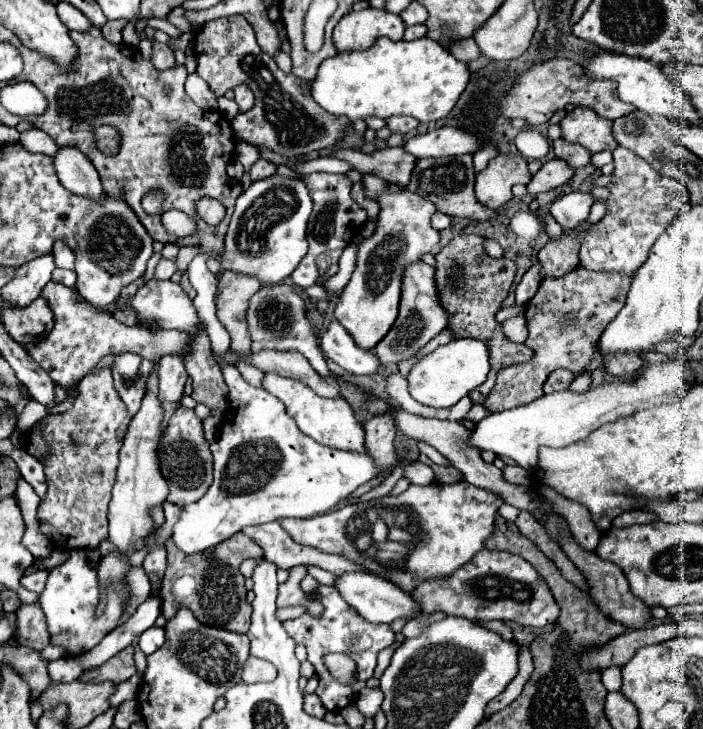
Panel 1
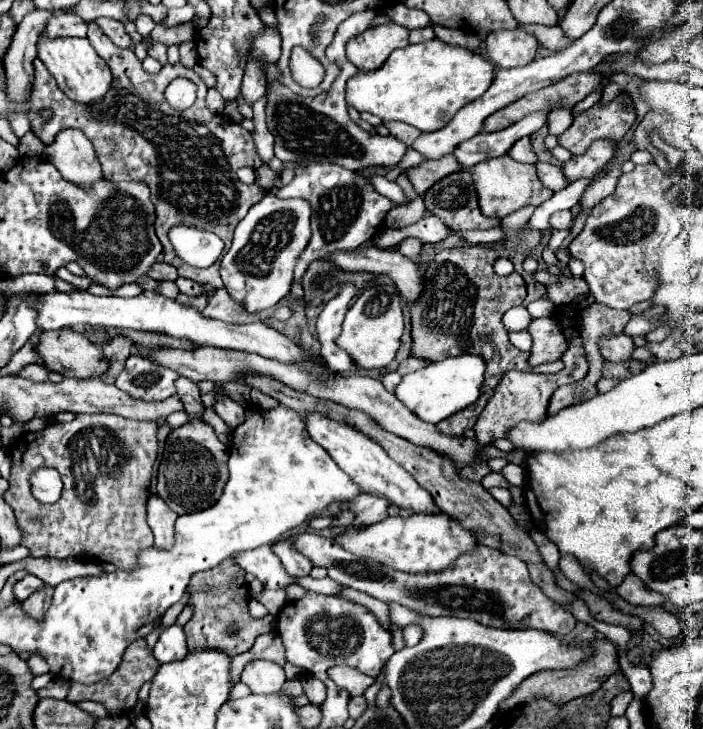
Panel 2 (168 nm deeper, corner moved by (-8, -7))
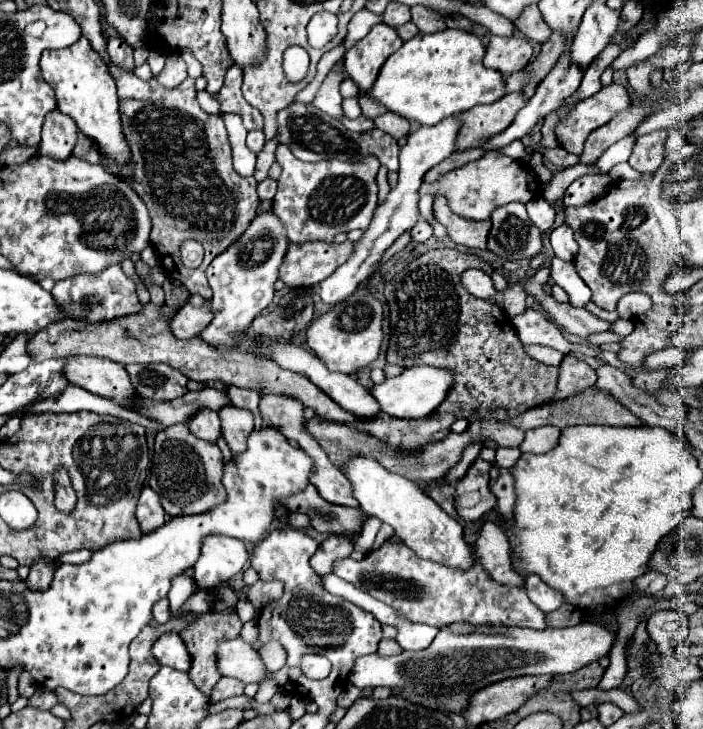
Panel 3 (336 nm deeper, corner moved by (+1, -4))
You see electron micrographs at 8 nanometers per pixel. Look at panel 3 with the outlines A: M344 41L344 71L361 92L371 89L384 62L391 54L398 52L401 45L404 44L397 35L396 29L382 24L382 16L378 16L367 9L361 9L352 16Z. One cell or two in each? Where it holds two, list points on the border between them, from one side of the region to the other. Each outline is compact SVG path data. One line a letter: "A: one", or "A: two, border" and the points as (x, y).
A: two, border (381, 23), (377, 23), (345, 53)

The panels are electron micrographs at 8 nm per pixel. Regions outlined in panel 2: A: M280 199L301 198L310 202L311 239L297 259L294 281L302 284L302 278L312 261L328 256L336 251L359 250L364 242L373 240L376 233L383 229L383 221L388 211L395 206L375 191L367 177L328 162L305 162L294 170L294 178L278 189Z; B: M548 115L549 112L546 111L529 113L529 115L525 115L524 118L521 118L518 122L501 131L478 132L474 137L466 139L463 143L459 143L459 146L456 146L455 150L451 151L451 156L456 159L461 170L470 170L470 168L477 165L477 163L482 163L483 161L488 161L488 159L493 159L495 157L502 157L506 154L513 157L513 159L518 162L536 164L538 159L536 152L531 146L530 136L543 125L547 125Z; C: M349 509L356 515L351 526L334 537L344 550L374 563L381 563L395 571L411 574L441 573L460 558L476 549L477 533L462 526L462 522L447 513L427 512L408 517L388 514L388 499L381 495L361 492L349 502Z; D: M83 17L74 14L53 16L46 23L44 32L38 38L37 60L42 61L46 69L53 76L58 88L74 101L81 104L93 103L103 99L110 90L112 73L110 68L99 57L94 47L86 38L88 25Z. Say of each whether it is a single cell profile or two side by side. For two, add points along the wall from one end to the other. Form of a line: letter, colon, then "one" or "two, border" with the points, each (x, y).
A: one
B: two, border (529, 136), (525, 134), (521, 137), (507, 153)
C: two, border (388, 515), (376, 522), (351, 526)
D: two, border (44, 33), (50, 37), (64, 35), (85, 38)

